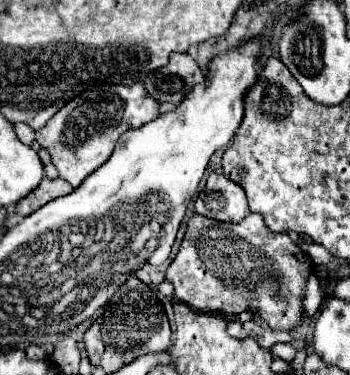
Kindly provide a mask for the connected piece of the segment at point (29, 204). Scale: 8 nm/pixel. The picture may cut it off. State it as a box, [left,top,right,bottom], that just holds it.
[17,179,73,215]

